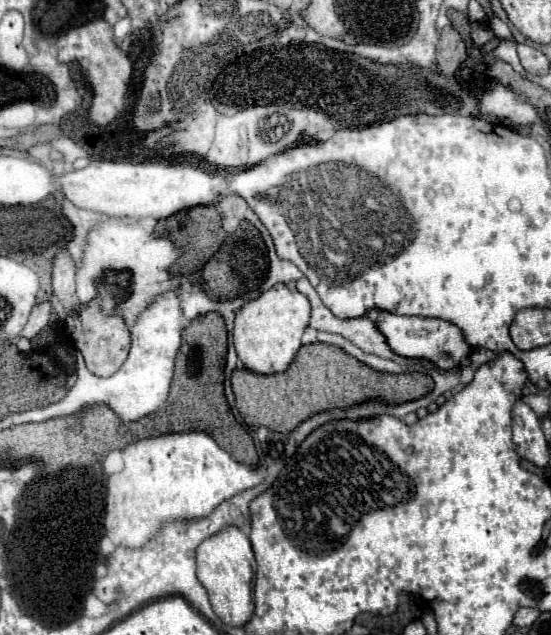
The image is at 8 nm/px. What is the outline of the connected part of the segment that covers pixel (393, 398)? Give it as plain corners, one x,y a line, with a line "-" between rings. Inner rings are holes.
312,343
312,345
300,347
296,359
284,373
258,375
258,373
246,371
246,369
242,369
242,371
236,369
232,375
232,389
236,395
236,407
238,407
240,415
244,417
246,425
250,425
254,429
266,427
266,429
272,429
278,433
290,433
302,421
310,419
316,413
330,411
334,407
348,409
352,405
360,405
370,399
382,399
388,405
388,415
402,419
404,415
408,415
420,407
428,407
442,393
454,389
460,383
460,377
456,373
444,373
440,369
432,371
432,379
422,373
408,373
408,375
380,373
380,371
374,371
368,365
360,363
358,359
350,357
348,353
342,353
342,349
338,349
334,345
-
406,401
410,401
410,403
406,403
-
400,403
404,403
404,405
400,405
-
390,405
398,405
398,407
390,407

